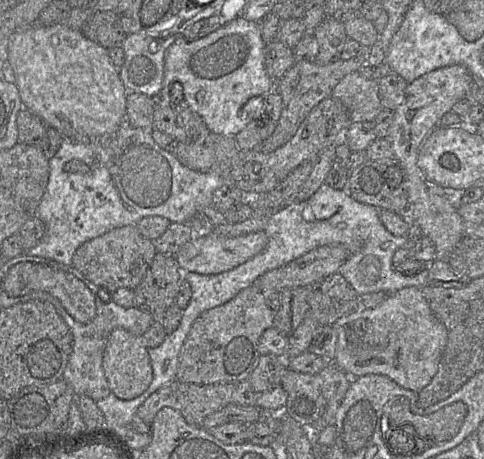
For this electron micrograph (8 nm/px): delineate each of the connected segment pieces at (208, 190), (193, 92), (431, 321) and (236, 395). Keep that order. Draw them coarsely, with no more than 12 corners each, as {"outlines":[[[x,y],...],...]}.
{"outlines":[[[125,121],[64,138],[26,253],[161,216],[187,223],[227,183]],[[259,22],[165,52],[157,101],[180,83],[210,132],[235,137],[274,82]],[[419,287],[332,327],[334,364],[420,392],[448,331]],[[176,379],[153,392],[136,416],[151,424],[160,409],[203,427],[228,404],[254,406],[248,379],[196,384]]]}

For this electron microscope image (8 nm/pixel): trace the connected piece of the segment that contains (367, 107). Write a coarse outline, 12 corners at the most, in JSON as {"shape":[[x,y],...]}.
{"shape":[[354,71],[332,95],[351,123],[373,122],[382,111],[378,80]]}

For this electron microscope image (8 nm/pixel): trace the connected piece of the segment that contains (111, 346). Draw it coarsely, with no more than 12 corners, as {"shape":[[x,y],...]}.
{"shape":[[110,333],[103,369],[111,393],[134,399],[153,378],[142,336]]}

